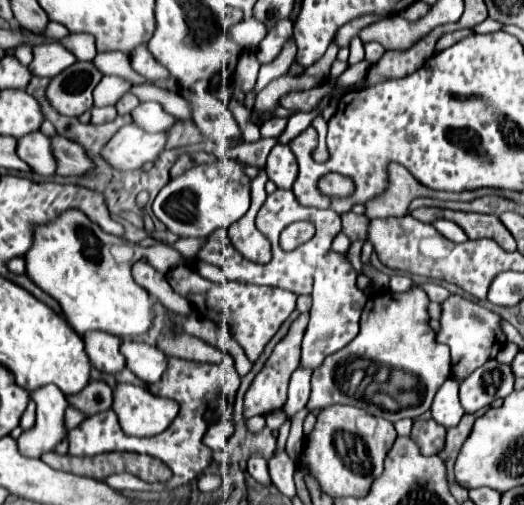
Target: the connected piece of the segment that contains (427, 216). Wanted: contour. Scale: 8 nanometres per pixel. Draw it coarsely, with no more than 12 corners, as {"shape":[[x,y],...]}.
{"shape":[[432,207],[414,209],[410,213],[422,223],[438,219],[438,209]]}

